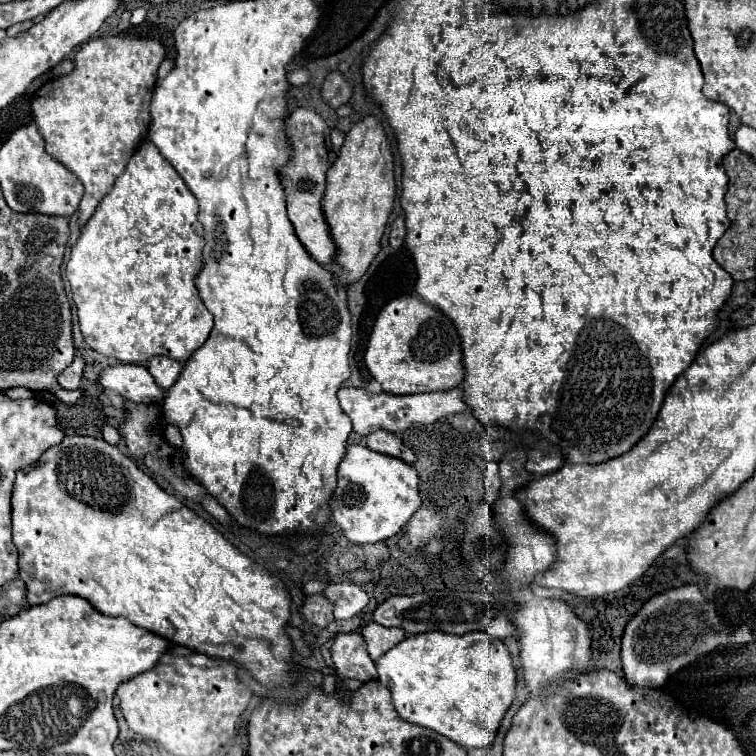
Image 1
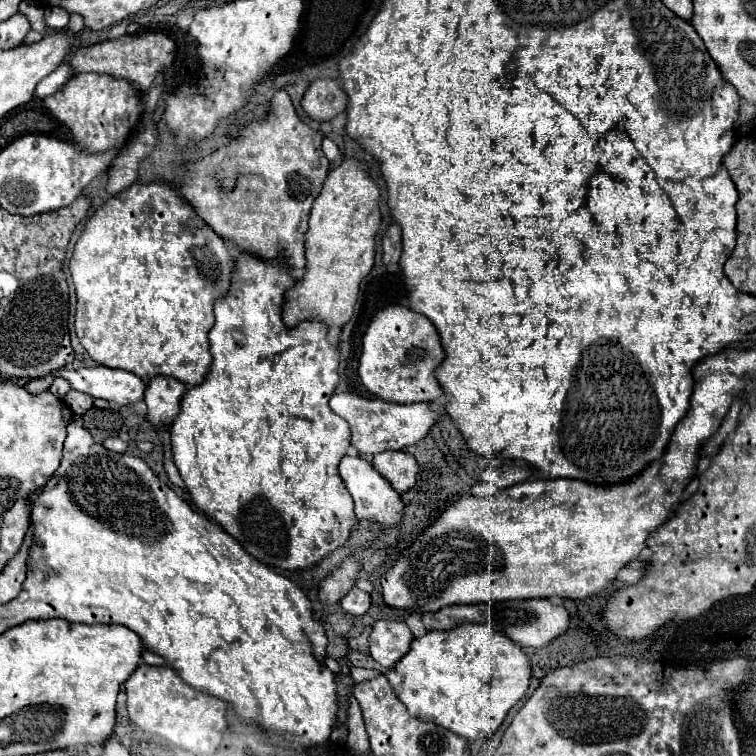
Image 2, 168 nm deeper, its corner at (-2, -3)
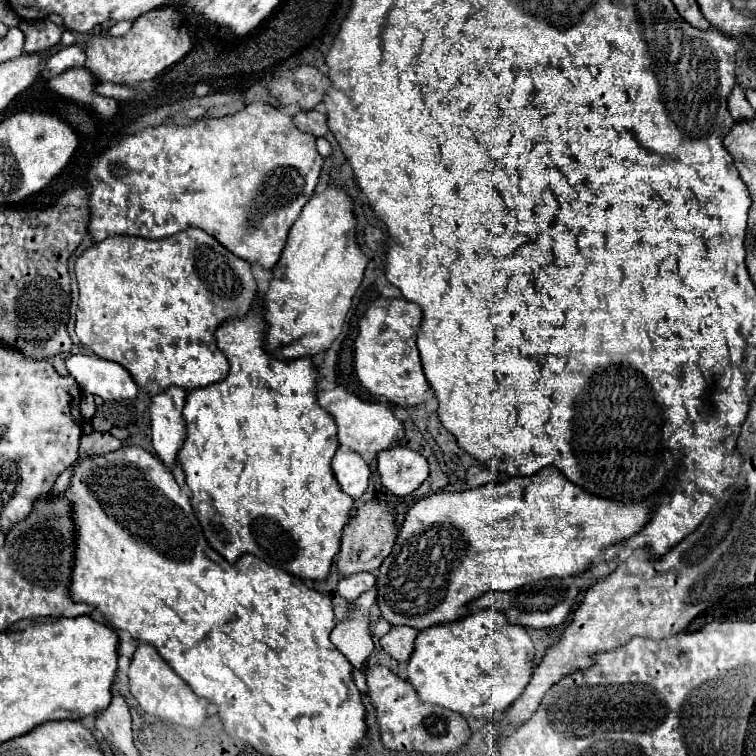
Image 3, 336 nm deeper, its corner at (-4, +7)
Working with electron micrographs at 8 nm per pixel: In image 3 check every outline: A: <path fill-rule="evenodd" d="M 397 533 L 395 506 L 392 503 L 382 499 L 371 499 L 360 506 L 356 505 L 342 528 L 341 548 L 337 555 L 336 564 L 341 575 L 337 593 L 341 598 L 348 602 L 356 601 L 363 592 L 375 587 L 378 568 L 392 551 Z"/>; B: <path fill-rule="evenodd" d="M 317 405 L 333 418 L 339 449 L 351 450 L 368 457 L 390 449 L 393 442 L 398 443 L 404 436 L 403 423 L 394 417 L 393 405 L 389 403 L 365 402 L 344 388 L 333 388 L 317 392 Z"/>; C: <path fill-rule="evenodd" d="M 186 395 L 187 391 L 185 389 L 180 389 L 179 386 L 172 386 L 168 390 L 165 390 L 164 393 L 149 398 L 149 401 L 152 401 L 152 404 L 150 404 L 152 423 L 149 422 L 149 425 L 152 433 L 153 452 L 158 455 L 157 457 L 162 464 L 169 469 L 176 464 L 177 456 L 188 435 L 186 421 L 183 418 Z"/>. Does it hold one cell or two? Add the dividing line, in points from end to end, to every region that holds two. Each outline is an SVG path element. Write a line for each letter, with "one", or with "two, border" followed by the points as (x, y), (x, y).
A: two, border (375, 574), (371, 571), (360, 571), (341, 577)
B: one
C: one

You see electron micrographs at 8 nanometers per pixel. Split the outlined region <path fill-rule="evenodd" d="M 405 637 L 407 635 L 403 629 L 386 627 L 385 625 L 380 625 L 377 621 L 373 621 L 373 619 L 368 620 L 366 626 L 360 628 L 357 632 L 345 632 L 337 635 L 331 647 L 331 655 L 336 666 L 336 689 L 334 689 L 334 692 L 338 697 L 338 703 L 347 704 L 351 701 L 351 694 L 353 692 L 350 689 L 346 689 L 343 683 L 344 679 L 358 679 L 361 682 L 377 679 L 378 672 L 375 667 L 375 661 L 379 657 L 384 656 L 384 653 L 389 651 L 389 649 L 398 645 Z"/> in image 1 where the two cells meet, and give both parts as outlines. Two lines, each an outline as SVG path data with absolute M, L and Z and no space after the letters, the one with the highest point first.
M373 619L368 620L366 626L359 630L367 644L368 653L374 661L384 656L384 653L407 637L403 629L386 627Z
M360 630L352 633L340 633L335 637L332 645L332 660L334 661L335 695L338 703L347 704L351 701L350 689L344 686L344 679L355 679L361 682L377 679L378 672L375 661L371 659L365 644L364 637Z

